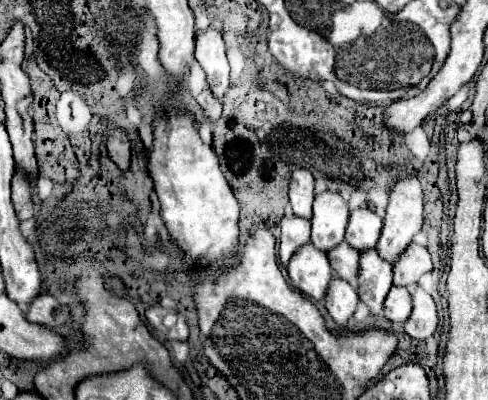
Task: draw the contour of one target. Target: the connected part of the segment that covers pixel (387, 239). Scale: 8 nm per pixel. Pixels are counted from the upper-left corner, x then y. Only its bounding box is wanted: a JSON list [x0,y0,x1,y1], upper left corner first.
[376,174,424,262]

